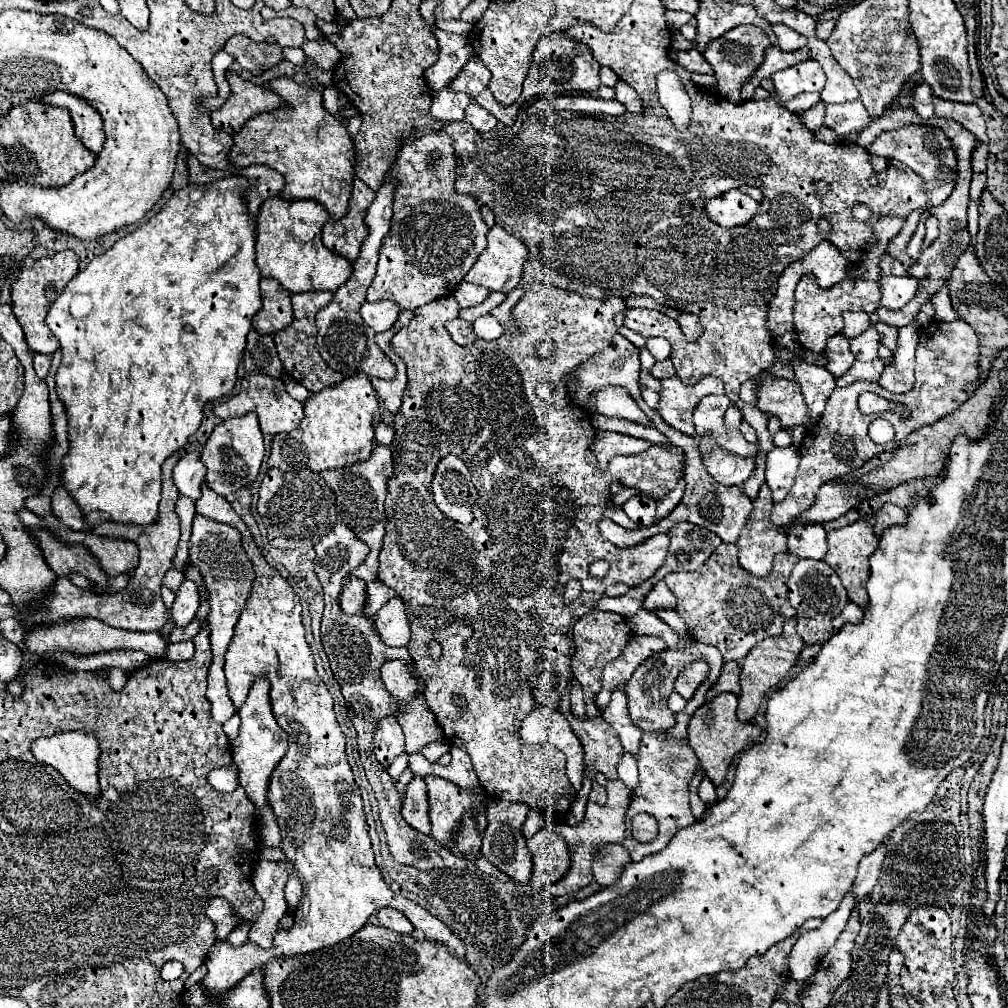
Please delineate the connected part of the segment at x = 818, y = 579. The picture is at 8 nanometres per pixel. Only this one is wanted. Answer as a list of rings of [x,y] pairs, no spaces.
[[[800,560],[794,566],[788,582],[788,598],[798,612],[796,630],[804,644],[824,644],[826,640],[830,640],[836,632],[832,628],[832,620],[842,612],[844,604],[848,604],[848,596],[838,574],[824,560]]]

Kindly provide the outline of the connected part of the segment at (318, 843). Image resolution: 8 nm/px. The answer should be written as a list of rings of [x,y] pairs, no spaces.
[[[204,482],[201,485],[201,497],[195,503],[196,512],[211,520],[230,524],[234,528],[238,528],[238,532],[242,534],[242,546],[248,554],[248,558],[254,564],[256,570],[256,580],[252,586],[252,594],[246,602],[244,612],[240,614],[240,620],[234,628],[234,636],[232,642],[228,644],[228,652],[226,652],[226,664],[224,664],[224,672],[226,672],[226,682],[228,682],[228,690],[230,698],[236,708],[243,705],[247,698],[250,686],[254,684],[254,680],[258,676],[266,678],[270,682],[270,706],[272,706],[272,714],[276,718],[276,722],[280,724],[280,728],[288,734],[288,752],[282,758],[282,762],[278,764],[274,778],[270,780],[270,788],[268,788],[268,800],[272,804],[272,812],[278,818],[280,830],[282,830],[282,850],[288,858],[288,862],[266,862],[259,859],[252,871],[252,882],[254,882],[254,890],[258,892],[258,896],[280,896],[280,888],[284,888],[290,874],[298,874],[304,882],[304,896],[296,908],[296,922],[290,930],[278,932],[276,934],[276,942],[274,948],[262,950],[258,948],[254,942],[244,942],[242,946],[232,946],[228,942],[216,942],[214,948],[208,952],[208,974],[202,980],[202,986],[214,994],[220,996],[226,990],[234,988],[246,974],[250,974],[254,969],[264,969],[266,964],[272,958],[278,956],[296,956],[296,954],[308,954],[332,944],[338,944],[346,938],[350,938],[352,934],[356,934],[372,914],[376,914],[380,908],[396,908],[400,912],[404,912],[404,916],[414,924],[414,928],[422,930],[426,934],[426,938],[442,942],[446,948],[450,948],[452,954],[456,954],[460,960],[466,954],[464,942],[436,916],[432,916],[426,908],[414,904],[412,900],[404,898],[402,894],[396,894],[388,888],[388,884],[384,882],[376,862],[374,862],[374,852],[372,852],[372,844],[370,844],[370,836],[368,836],[368,826],[366,826],[366,818],[364,818],[364,810],[362,810],[362,796],[360,790],[354,782],[352,770],[348,766],[346,760],[346,752],[344,752],[344,742],[342,742],[342,730],[336,726],[336,716],[332,710],[332,696],[326,688],[326,684],[322,682],[322,678],[318,676],[316,668],[314,668],[314,658],[312,652],[304,640],[304,626],[302,626],[302,606],[300,600],[296,596],[296,592],[292,590],[292,586],[278,574],[276,568],[272,568],[260,554],[258,546],[252,540],[250,530],[244,526],[244,522],[240,520],[240,516],[232,510],[232,506],[218,496],[214,490],[208,488],[208,484]]]

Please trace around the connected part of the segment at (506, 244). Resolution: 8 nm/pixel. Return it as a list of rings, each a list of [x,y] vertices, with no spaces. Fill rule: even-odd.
[[[504,228],[488,230],[488,246],[466,274],[466,282],[508,294],[520,284],[522,264],[528,260],[528,248]]]

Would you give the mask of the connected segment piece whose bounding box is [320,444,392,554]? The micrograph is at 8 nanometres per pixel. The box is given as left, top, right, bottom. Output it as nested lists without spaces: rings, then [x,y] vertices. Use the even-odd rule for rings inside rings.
[[[376,444],[370,458],[356,462],[352,466],[336,468],[336,470],[326,470],[320,474],[326,484],[334,490],[336,494],[336,508],[338,516],[342,522],[356,532],[360,540],[364,540],[372,554],[378,554],[382,548],[382,536],[384,536],[384,526],[386,526],[386,514],[384,514],[384,498],[386,498],[386,482],[392,476],[392,458],[390,458],[390,448]]]

